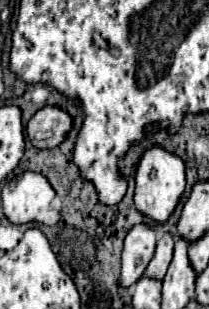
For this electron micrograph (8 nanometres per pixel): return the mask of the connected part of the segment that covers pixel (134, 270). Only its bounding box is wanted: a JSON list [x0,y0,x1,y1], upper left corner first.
[121,224,155,286]

